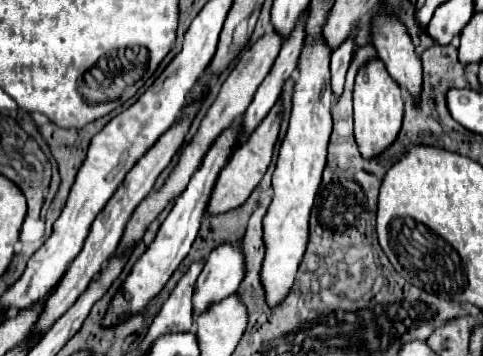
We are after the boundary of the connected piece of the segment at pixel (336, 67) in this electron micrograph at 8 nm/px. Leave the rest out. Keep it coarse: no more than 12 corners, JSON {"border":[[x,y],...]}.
{"border":[[353,36],[331,54],[331,90],[339,100],[353,56]]}

